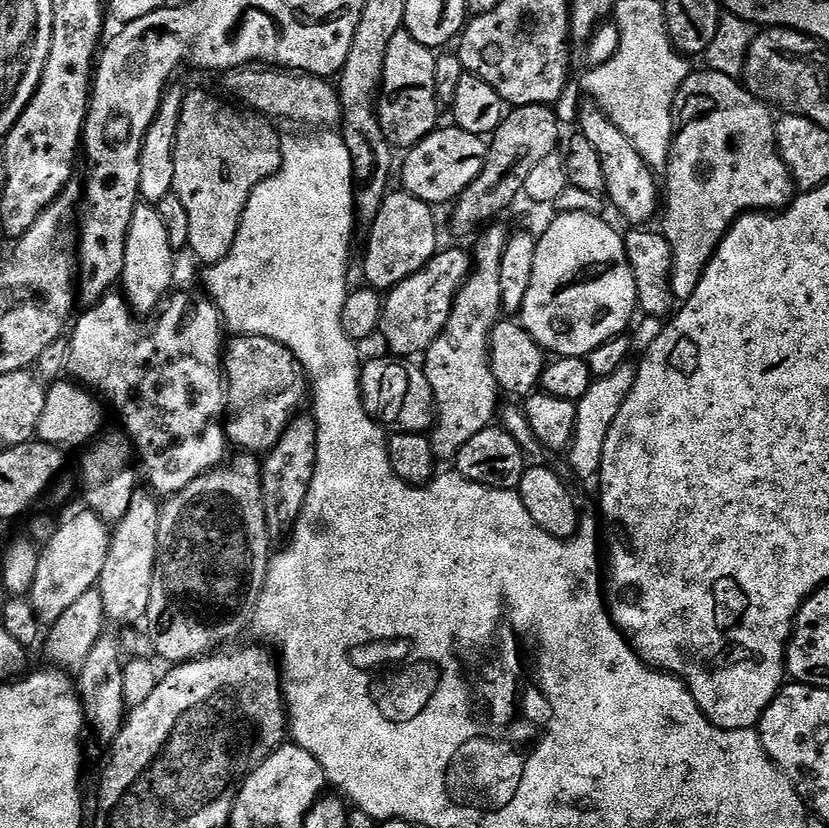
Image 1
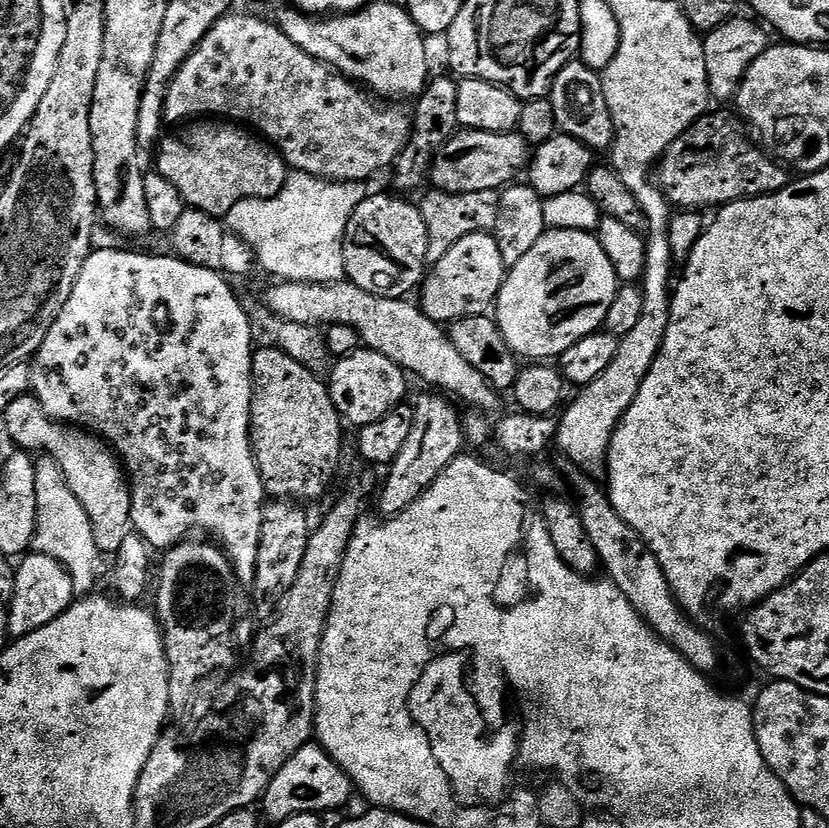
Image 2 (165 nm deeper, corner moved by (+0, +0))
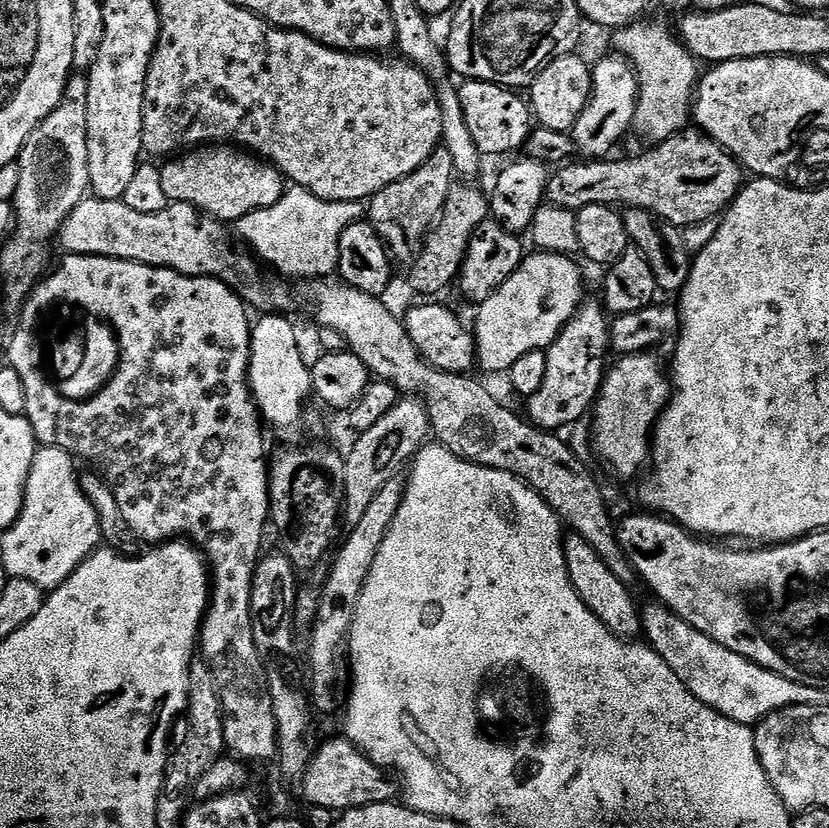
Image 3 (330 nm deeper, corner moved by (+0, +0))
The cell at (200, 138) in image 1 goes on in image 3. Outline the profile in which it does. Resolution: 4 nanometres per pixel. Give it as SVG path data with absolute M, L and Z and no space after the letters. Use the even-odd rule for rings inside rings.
M224 142L185 151L165 164L160 173L162 190L166 190L169 201L199 208L221 222L235 222L254 210L274 206L286 191L286 177L275 164Z

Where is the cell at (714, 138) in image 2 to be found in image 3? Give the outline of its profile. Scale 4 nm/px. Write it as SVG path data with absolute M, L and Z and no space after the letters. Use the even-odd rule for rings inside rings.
M695 126L649 148L649 152L629 160L584 158L581 164L568 162L557 167L548 177L547 203L575 213L595 204L650 210L650 214L658 214L675 228L688 230L691 224L715 221L745 183L745 169L722 145Z

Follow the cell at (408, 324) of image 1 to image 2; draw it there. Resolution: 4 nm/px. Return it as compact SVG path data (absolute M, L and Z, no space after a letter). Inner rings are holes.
M491 231L468 234L431 265L418 289L420 309L441 326L451 325L463 316L483 316L495 305L505 275L506 265L495 235Z

